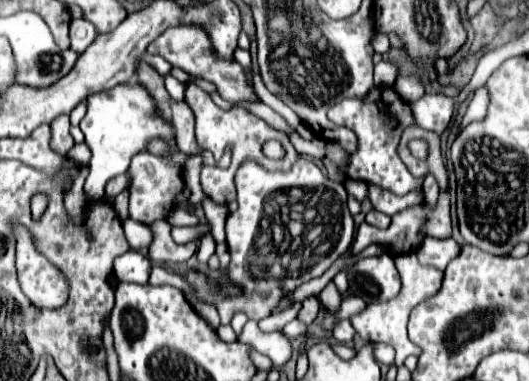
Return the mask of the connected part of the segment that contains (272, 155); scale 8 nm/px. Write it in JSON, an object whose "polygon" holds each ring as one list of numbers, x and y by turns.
{"polygon":[[266,141,264,143,264,155,268,159,284,159,284,147,278,145,278,141]]}

